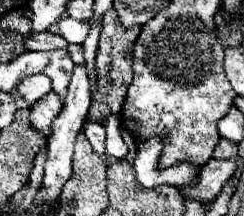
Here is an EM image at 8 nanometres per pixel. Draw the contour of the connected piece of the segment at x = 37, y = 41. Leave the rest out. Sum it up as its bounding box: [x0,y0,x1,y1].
[24,32,68,50]

